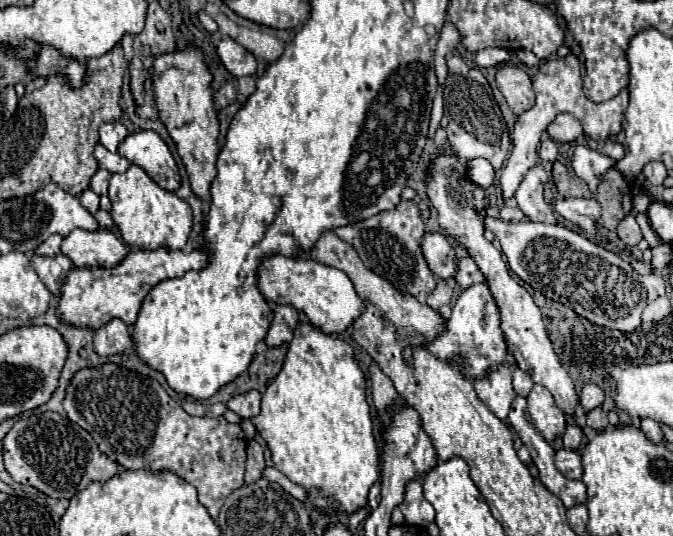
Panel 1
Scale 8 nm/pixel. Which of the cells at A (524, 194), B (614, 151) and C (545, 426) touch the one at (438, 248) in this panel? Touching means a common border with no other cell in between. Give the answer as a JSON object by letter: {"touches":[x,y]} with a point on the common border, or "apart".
{"A":"apart","B":"apart","C":"apart"}

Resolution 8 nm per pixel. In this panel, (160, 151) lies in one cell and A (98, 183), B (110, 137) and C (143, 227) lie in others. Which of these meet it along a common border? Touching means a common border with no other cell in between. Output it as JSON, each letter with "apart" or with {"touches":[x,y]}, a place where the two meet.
{"A":"apart","B":{"touches":[121,141]},"C":{"touches":[152,178]}}

